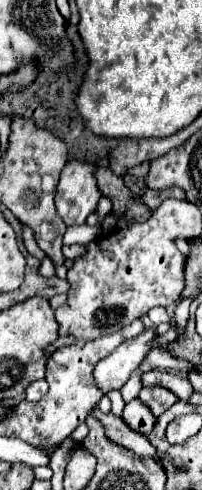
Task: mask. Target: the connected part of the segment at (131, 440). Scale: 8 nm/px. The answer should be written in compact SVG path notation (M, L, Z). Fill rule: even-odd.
M94 408L94 410L92 410L92 416L94 416L98 422L102 422L104 430L106 430L106 436L108 436L112 442L116 442L116 444L132 450L132 452L138 454L138 456L158 460L158 452L156 452L156 448L148 442L148 438L132 432L132 428L128 428L118 416L114 416L114 414L102 414L100 408Z

